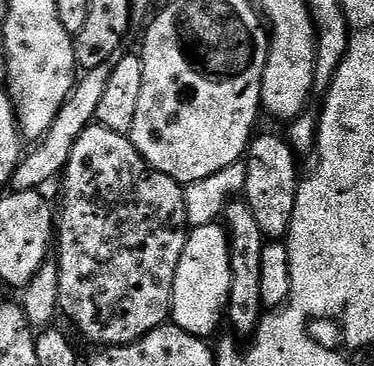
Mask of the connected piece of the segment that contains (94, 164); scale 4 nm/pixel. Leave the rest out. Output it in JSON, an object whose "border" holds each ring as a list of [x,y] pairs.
{"border":[[[98,123],[90,124],[82,135],[78,135],[78,143],[74,143],[74,151],[70,151],[68,166],[64,168],[64,198],[58,201],[58,249],[60,257],[55,260],[58,267],[58,299],[60,313],[68,316],[76,324],[76,329],[89,341],[92,347],[115,347],[129,345],[141,341],[147,333],[154,331],[159,325],[169,320],[172,312],[172,292],[174,291],[174,275],[178,271],[178,263],[182,259],[182,251],[186,251],[186,239],[190,232],[187,219],[185,186],[170,175],[159,173],[134,147],[134,143],[125,134],[115,133]]]}

